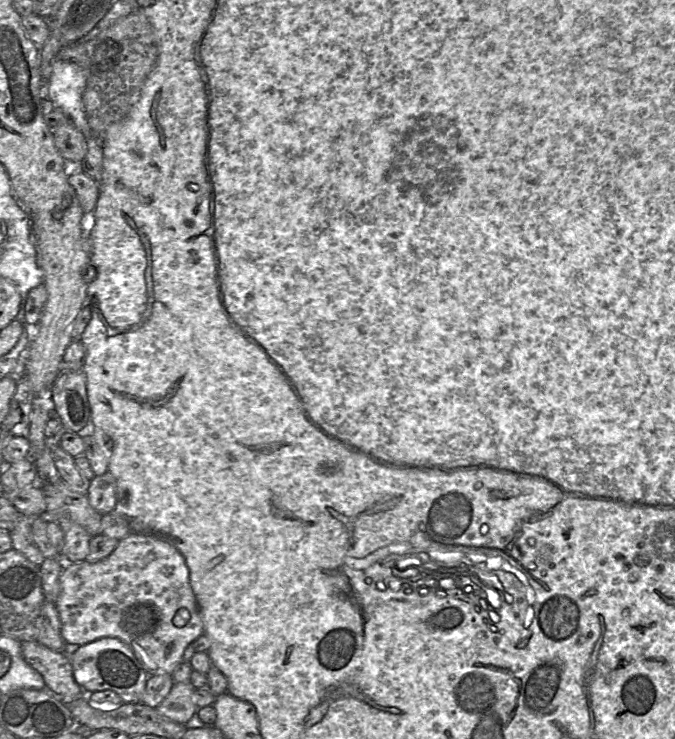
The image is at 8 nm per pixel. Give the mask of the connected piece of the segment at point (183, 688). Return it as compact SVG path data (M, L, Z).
M189 681L174 682L169 694L157 707L158 712L174 722L187 723L198 709L192 700L195 689Z

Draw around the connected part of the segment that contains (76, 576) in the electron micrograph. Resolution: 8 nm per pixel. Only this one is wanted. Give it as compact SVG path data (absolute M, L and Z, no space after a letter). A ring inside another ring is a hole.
M130 532L125 538L119 541L116 549L101 561L96 563L82 561L65 564L60 574L59 582L60 594L55 603L55 607L59 614L61 636L65 643L82 646L101 638L118 639L131 650L148 675L172 674L176 666L182 661L186 647L204 633L202 617L190 583L189 569L184 557L173 545L156 537Z

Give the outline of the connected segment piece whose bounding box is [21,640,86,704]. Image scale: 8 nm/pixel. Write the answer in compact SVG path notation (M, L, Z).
M35 640L21 641L21 649L26 662L42 675L45 687L64 704L86 696L73 677L70 658L66 654L53 651Z

